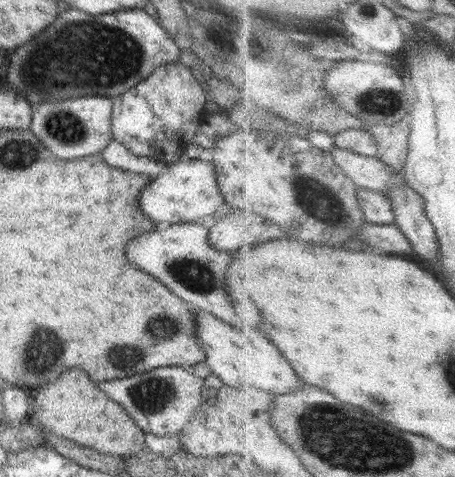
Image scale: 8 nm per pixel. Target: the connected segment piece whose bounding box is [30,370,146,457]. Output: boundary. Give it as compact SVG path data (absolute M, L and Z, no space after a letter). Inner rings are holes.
M68 370L56 382L48 384L42 390L34 390L32 395L32 419L39 421L48 432L102 454L130 457L142 453L145 444L145 432L136 426L132 417L117 402L106 396L82 370Z

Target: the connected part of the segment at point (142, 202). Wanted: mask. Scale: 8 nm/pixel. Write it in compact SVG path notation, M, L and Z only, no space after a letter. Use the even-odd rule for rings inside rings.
M184 158L168 164L166 172L152 178L139 192L137 199L139 210L156 223L209 223L226 209L214 163L207 163L203 158Z

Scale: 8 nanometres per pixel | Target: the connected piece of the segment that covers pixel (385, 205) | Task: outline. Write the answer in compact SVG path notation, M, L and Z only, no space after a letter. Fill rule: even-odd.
M360 187L359 197L361 209L370 223L394 224L397 221L393 202L386 192Z

